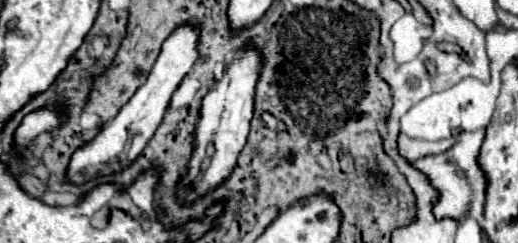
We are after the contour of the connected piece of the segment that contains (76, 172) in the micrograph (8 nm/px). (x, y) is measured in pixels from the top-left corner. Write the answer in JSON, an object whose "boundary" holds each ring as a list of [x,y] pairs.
{"boundary":[[[189,22],[179,24],[171,32],[171,36],[163,42],[161,52],[149,72],[147,82],[141,86],[141,90],[135,92],[135,96],[119,110],[119,114],[113,120],[109,120],[109,124],[101,128],[101,132],[89,144],[85,144],[73,154],[69,172],[67,172],[69,182],[83,184],[95,178],[97,174],[111,174],[111,172],[123,170],[143,152],[145,144],[149,142],[149,138],[155,134],[157,126],[161,124],[169,108],[173,92],[177,90],[181,80],[187,76],[187,72],[193,68],[195,60],[199,58],[197,44],[199,44],[199,28]]]}

